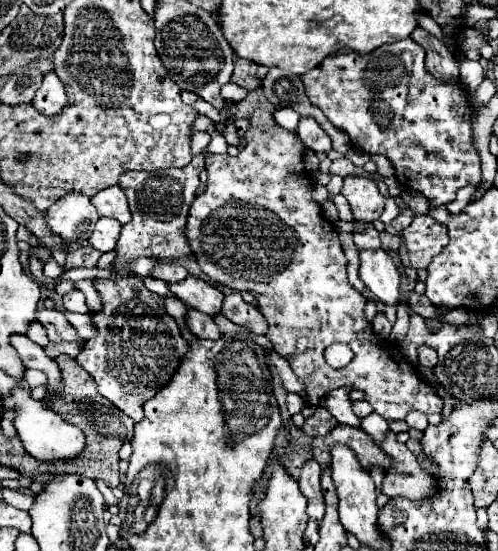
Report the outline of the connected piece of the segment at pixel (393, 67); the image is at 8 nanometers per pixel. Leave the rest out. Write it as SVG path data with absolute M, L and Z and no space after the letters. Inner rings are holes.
M402 39L382 45L368 55L344 51L328 55L316 69L302 75L308 99L324 111L324 115L342 131L348 133L354 147L374 155L386 155L402 187L422 193L432 207L448 205L456 199L456 191L470 183L480 183L480 157L472 145L472 109L466 105L466 91L460 85L436 81L424 69L424 47L416 41Z

